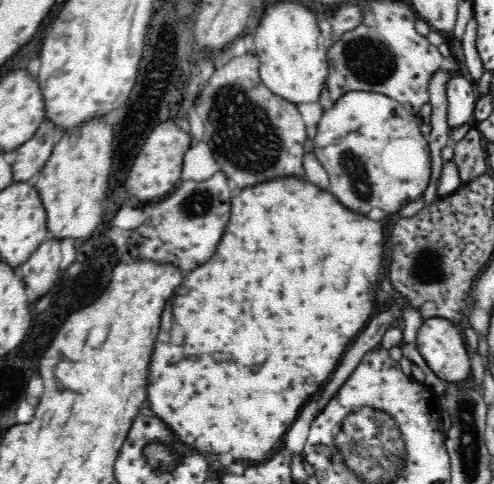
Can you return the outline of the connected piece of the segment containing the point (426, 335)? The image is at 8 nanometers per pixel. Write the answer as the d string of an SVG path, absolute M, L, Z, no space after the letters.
M427 318L417 332L417 348L423 356L428 368L443 382L450 385L459 385L464 381L472 380L471 350L464 343L460 327L444 318Z

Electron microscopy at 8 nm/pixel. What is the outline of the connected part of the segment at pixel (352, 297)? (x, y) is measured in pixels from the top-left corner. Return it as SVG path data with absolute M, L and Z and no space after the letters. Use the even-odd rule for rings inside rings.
M288 176L272 184L264 184L256 188L254 192L250 188L244 188L238 196L232 198L232 214L230 222L224 230L224 238L220 240L220 246L214 254L214 258L200 266L196 272L190 272L182 284L176 288L176 294L172 296L172 316L168 316L168 310L162 314L160 334L156 340L156 348L150 362L150 376L148 376L148 400L150 408L176 432L178 438L190 446L196 446L196 450L204 454L224 454L230 452L234 458L249 461L250 463L264 460L266 456L274 454L272 450L278 448L282 442L286 430L294 424L298 418L302 406L306 400L318 392L326 380L322 380L328 372L334 370L336 360L342 358L344 350L348 348L348 342L354 340L356 334L365 328L370 320L376 289L378 287L378 274L382 268L382 254L384 254L384 226L382 222L374 222L370 218L364 218L362 214L356 214L348 208L344 208L328 190L316 188L312 182ZM284 236L286 236L286 262L274 262L278 256L284 256Z

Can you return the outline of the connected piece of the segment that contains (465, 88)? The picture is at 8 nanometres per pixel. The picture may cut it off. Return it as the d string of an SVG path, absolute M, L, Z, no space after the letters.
M459 67L450 70L450 78L446 80L447 123L450 128L470 123L474 125L474 106L476 102L475 87L466 78Z

